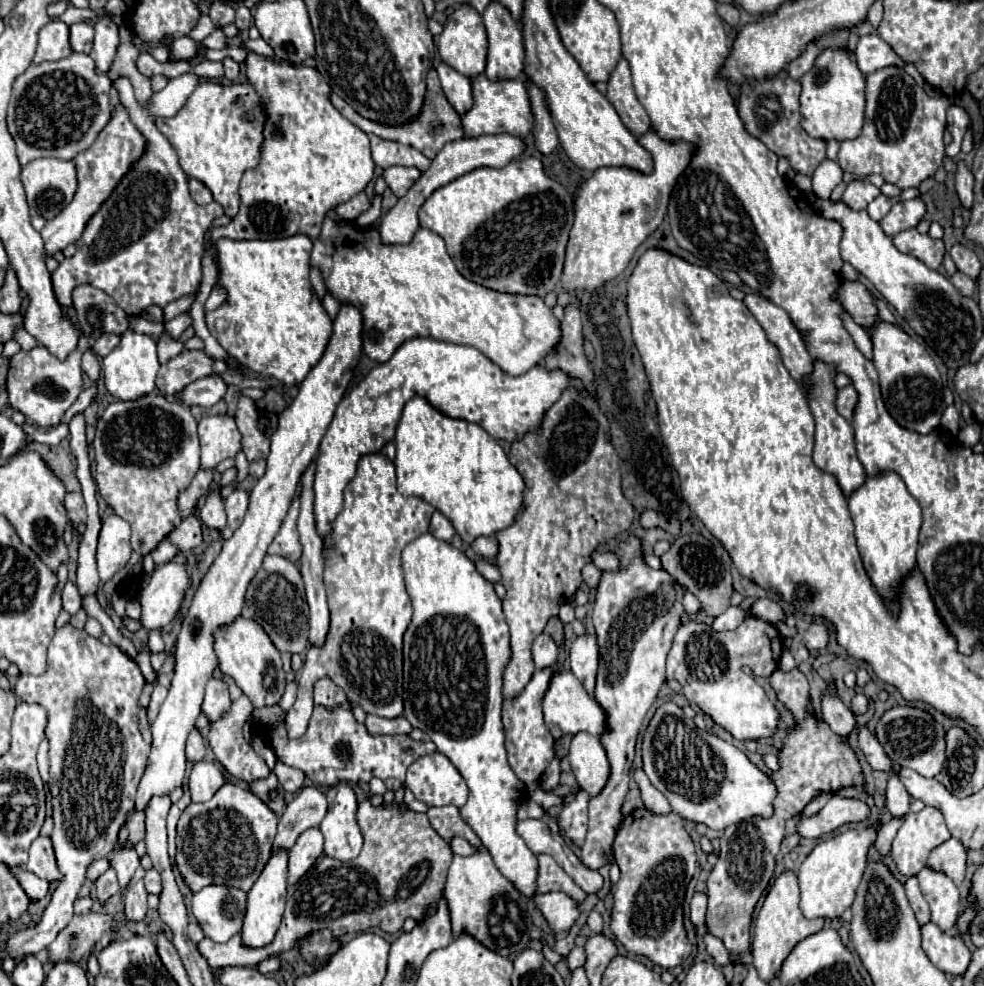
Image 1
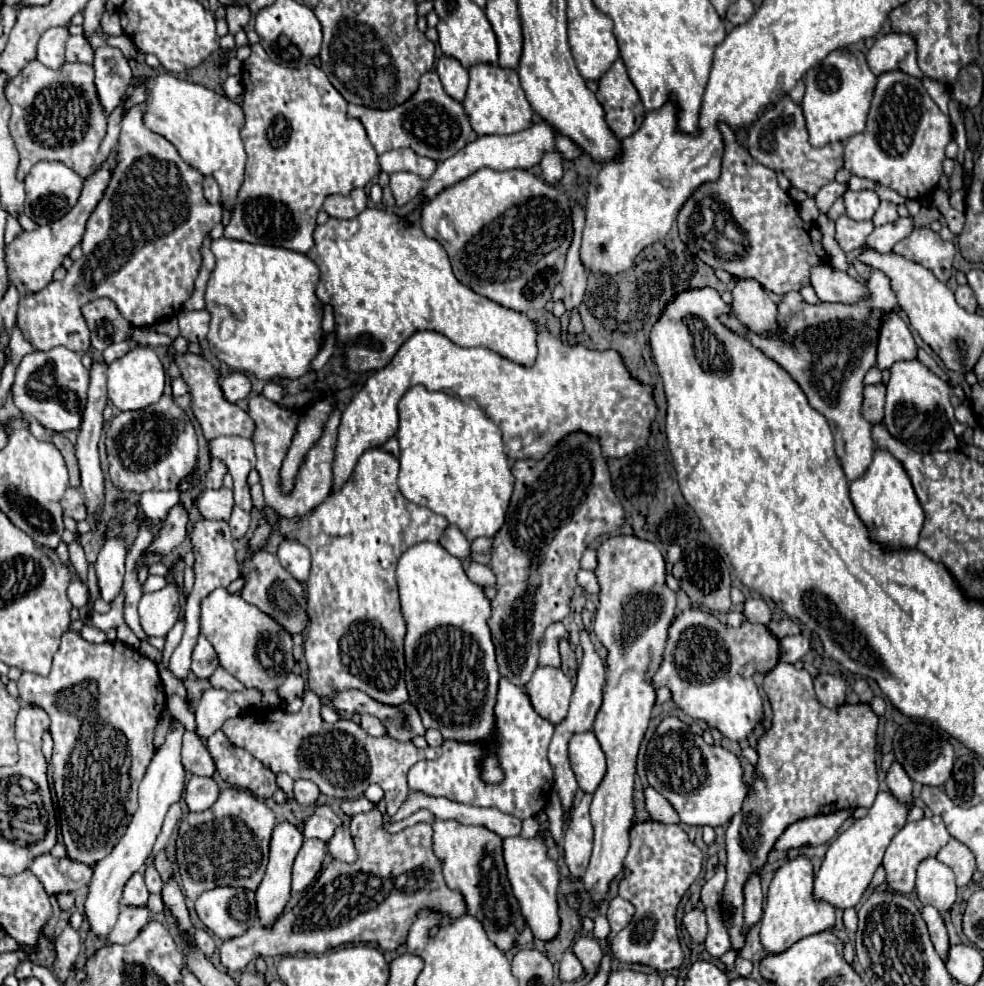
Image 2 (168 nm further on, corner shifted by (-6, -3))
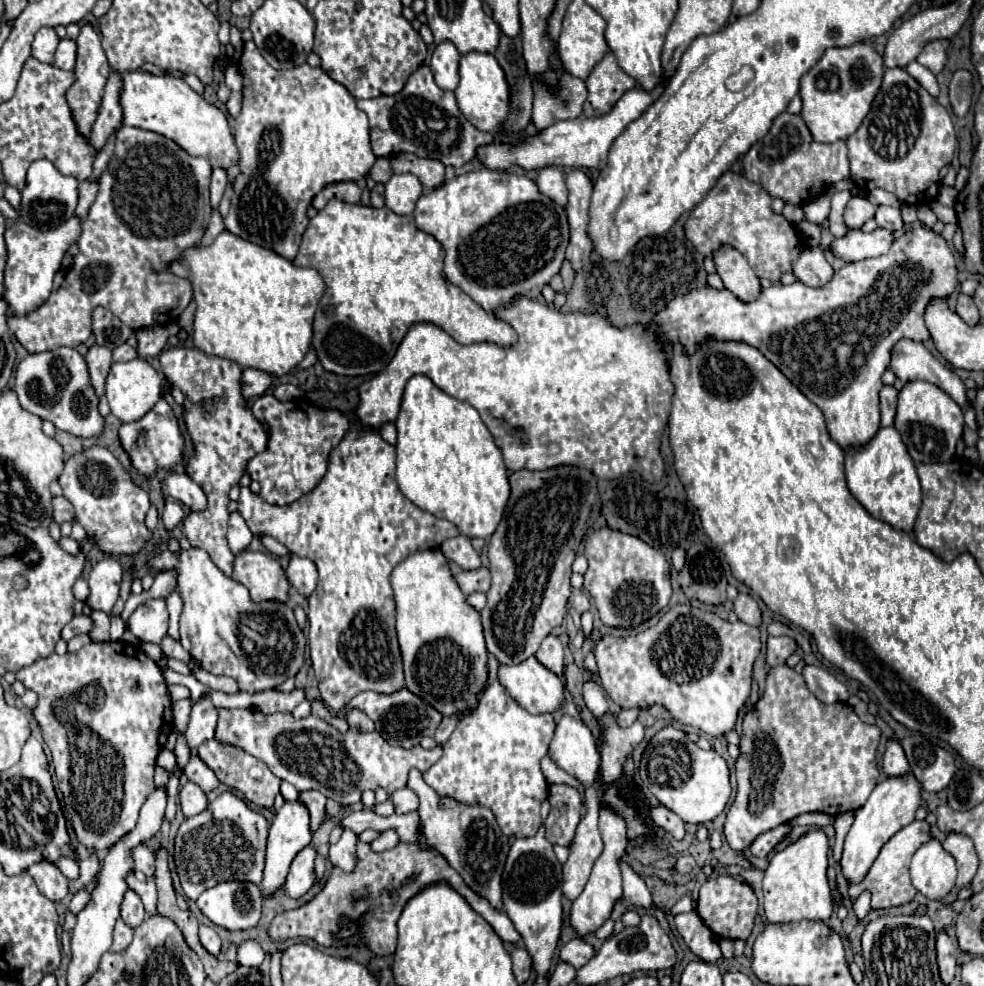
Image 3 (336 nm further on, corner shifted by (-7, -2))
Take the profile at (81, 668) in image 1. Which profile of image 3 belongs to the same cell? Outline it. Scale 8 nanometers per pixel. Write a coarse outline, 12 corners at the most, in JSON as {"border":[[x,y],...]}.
{"border":[[92,641],[16,679],[76,839],[136,825],[172,731],[162,669]]}

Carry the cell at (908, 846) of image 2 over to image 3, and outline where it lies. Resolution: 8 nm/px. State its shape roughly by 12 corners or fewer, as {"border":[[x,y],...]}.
{"border":[[912,821],[880,851],[850,899],[868,889],[872,909],[914,899],[908,865],[934,839],[928,821]]}

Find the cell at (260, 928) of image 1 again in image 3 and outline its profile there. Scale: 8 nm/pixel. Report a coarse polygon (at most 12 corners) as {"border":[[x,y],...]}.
{"border":[[298,803],[276,813],[266,849],[262,895],[288,875],[298,851],[310,845],[310,815]]}

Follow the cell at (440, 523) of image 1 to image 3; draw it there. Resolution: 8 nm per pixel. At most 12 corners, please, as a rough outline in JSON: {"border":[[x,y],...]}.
{"border":[[456,535],[440,545],[462,569],[480,567],[470,539]]}

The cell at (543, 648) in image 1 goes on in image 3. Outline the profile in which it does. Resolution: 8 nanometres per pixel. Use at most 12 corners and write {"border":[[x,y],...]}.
{"border":[[558,635],[542,641],[536,657],[544,667],[562,675],[564,645]]}

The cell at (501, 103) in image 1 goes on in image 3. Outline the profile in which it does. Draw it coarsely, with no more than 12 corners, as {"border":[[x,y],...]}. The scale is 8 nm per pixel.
{"border":[[490,53],[460,59],[454,91],[464,117],[496,133],[510,91]]}

